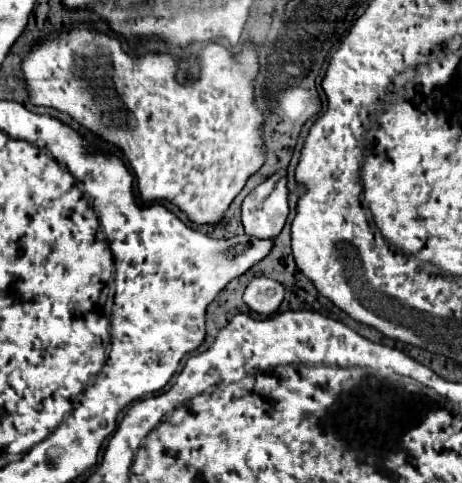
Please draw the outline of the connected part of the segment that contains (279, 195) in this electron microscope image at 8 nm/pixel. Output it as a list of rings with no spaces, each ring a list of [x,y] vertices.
[[[285,170],[269,176],[243,200],[245,234],[253,238],[275,238],[285,226],[289,214]]]

